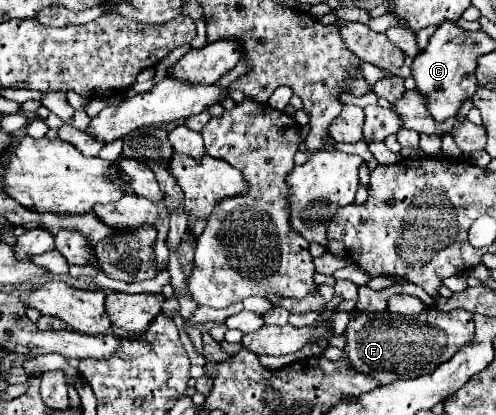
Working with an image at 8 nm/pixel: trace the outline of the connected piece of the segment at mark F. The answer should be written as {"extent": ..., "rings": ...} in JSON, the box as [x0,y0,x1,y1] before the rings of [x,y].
{"extent":[346,309,474,385],"rings":[[[426,309],[420,315],[398,315],[390,311],[358,315],[346,327],[346,349],[350,363],[356,371],[368,373],[386,385],[394,379],[408,379],[430,373],[440,363],[452,359],[460,347],[472,343],[474,321],[472,313],[454,309],[442,313],[438,309]]]}

